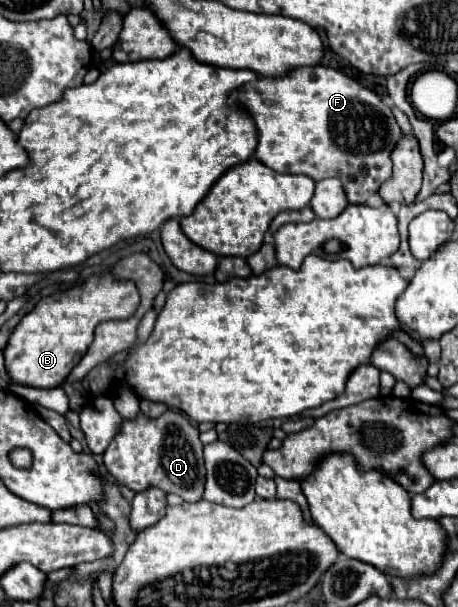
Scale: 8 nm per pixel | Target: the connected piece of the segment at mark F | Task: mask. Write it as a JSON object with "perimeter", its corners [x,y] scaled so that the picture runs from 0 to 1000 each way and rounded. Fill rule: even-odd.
{"perimeter":[[[642,110],[600,130],[566,125],[515,147],[507,160],[515,170],[537,176],[537,183],[546,183],[541,189],[555,196],[563,216],[559,262],[603,285],[659,285],[686,298],[734,292],[747,298],[764,334],[799,334],[799,328],[856,288],[852,249],[878,226],[878,216],[852,176],[843,176],[817,150],[725,110]]]}

